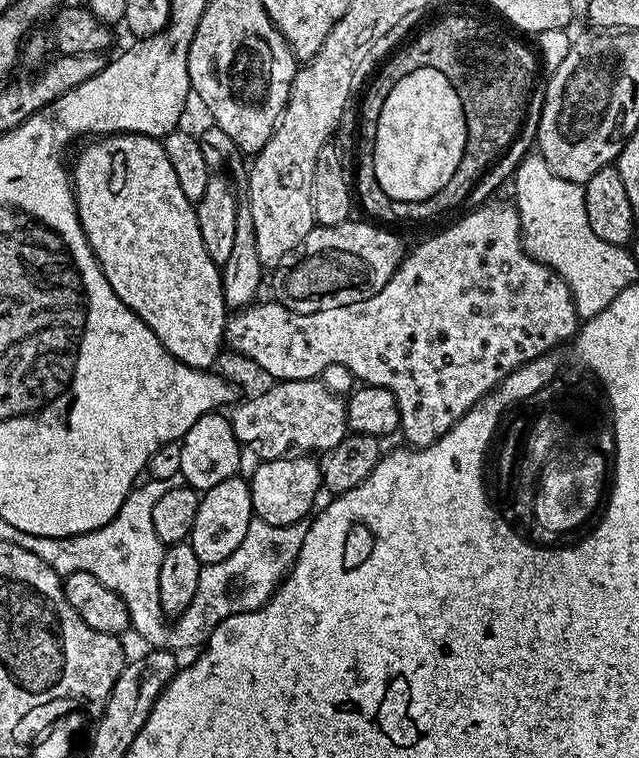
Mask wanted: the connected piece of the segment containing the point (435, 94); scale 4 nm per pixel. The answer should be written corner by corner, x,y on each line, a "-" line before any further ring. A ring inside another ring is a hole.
416,68
390,90
382,102
374,146
374,174
391,200
418,204
428,200
458,170
466,146
464,107
446,74
433,68

